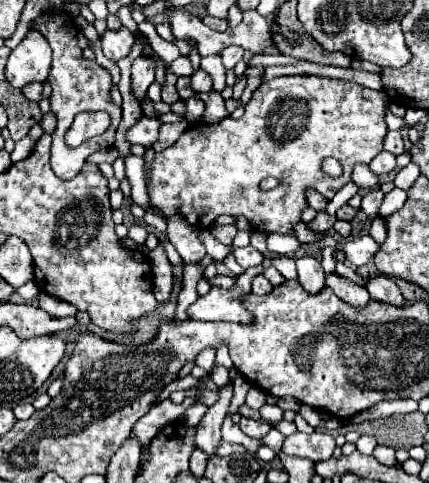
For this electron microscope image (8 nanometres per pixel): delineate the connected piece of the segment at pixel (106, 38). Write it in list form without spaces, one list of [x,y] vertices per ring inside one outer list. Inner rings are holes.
[[[122,28],[118,32],[106,30],[102,36],[102,50],[104,56],[112,62],[118,62],[120,58],[126,58],[134,46],[134,34],[128,28]]]

